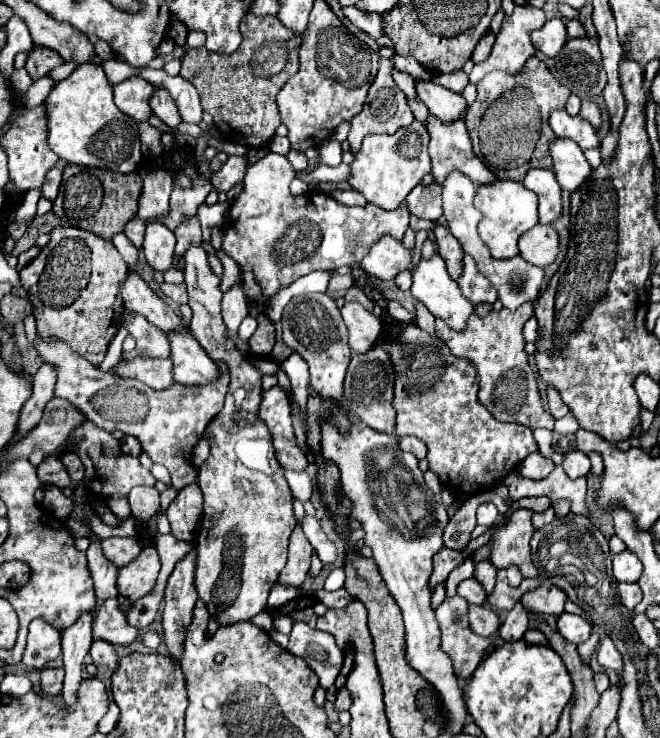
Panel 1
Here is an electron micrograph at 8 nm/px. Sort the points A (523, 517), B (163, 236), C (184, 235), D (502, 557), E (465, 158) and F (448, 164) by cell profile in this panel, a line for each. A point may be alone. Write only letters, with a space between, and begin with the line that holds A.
A D
B
C
E F

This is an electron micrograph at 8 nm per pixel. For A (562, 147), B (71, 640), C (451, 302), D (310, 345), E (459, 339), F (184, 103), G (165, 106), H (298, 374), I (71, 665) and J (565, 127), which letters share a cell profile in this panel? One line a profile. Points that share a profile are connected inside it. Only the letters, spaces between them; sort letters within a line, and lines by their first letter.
A
B I
C
D
E
F
G
H
J

